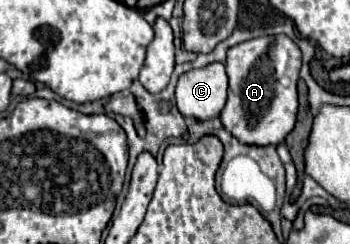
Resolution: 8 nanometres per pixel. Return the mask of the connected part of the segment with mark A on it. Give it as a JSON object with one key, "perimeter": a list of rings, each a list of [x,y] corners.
{"perimeter":[[[258,37],[228,51],[226,73],[230,79],[228,101],[220,113],[222,125],[244,145],[268,147],[284,143],[296,125],[298,91],[296,81],[302,65],[300,47],[288,37]]]}

